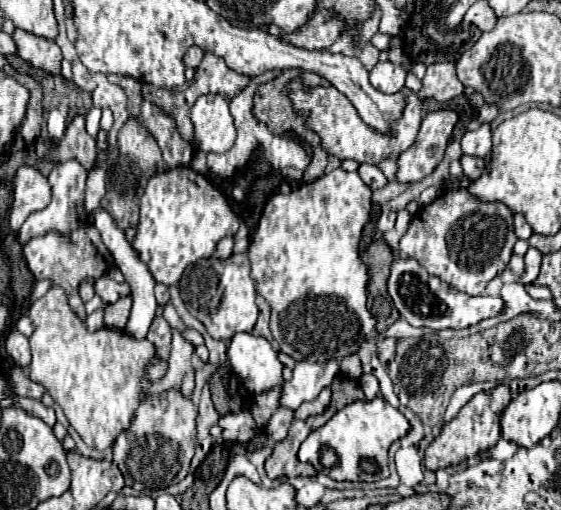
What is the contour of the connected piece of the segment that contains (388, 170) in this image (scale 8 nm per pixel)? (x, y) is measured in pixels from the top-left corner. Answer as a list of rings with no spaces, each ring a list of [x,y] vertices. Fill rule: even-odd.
[[[384,158],[384,162],[380,162],[378,168],[388,180],[396,180],[396,158]]]

